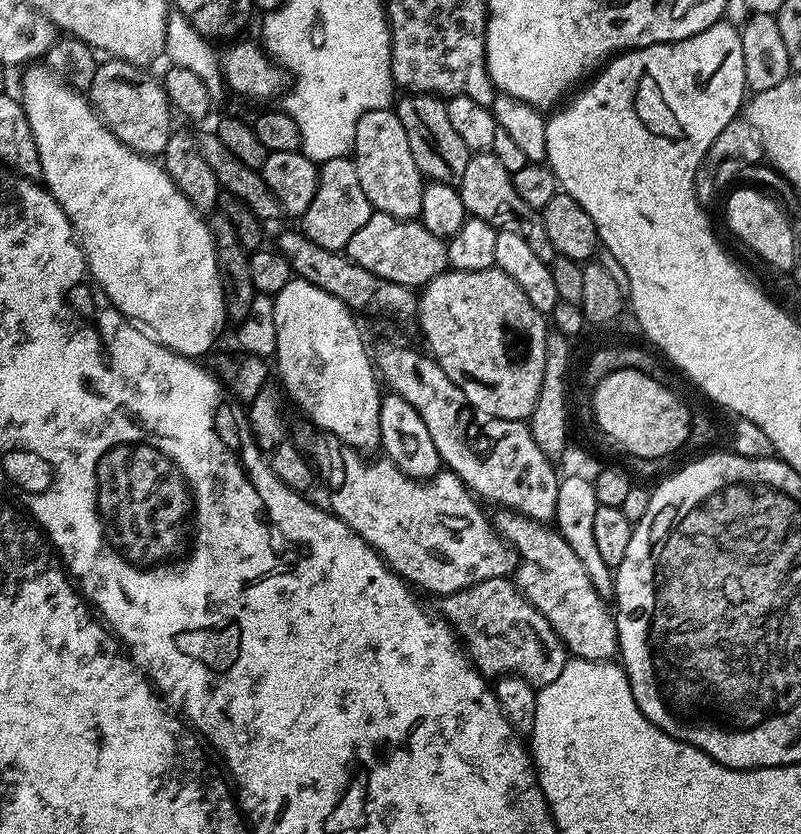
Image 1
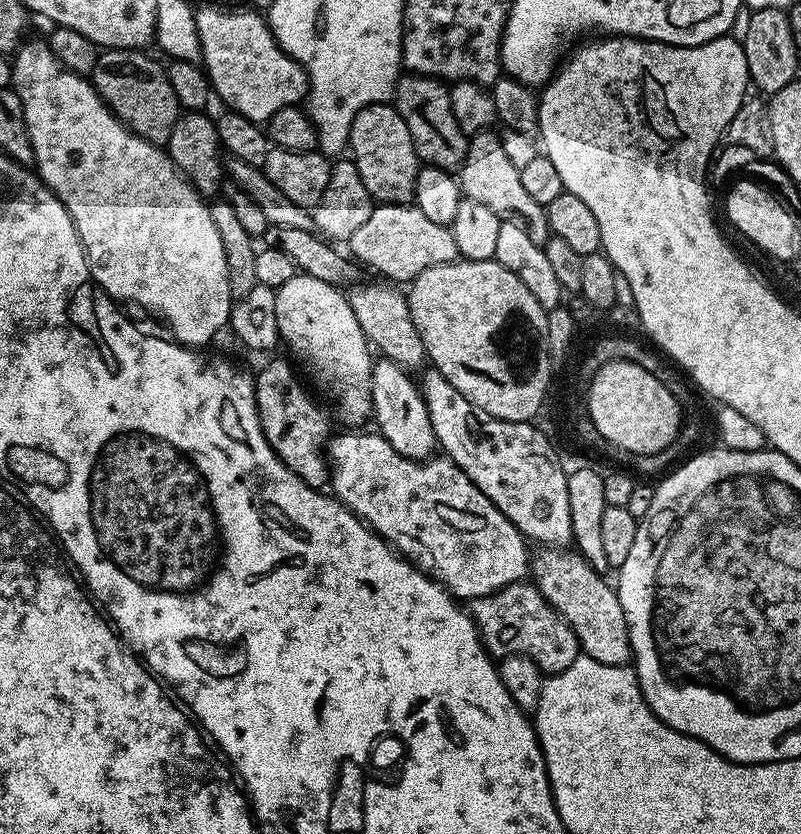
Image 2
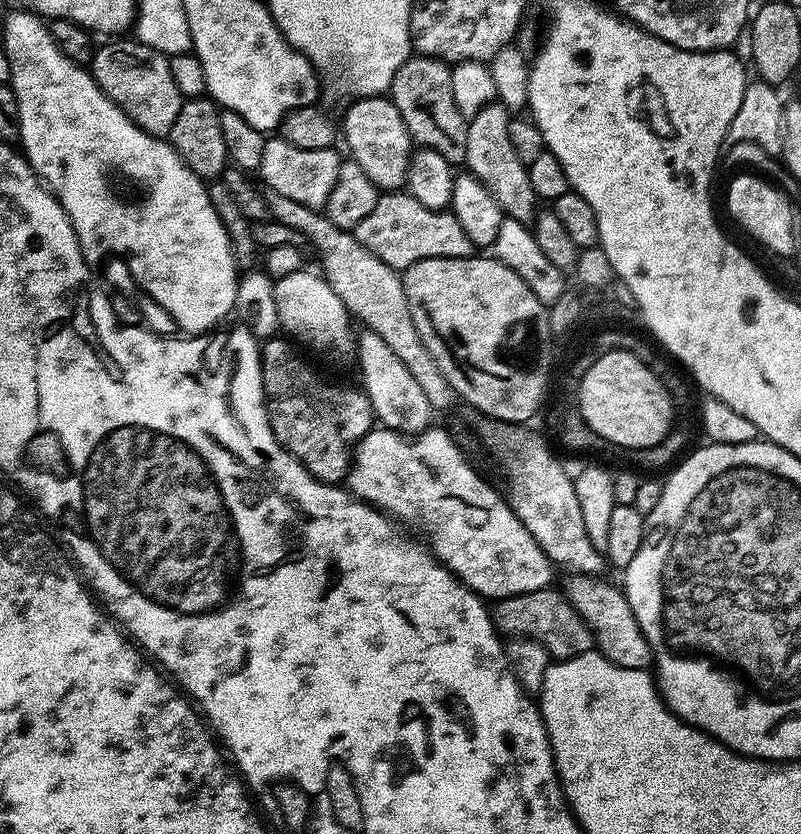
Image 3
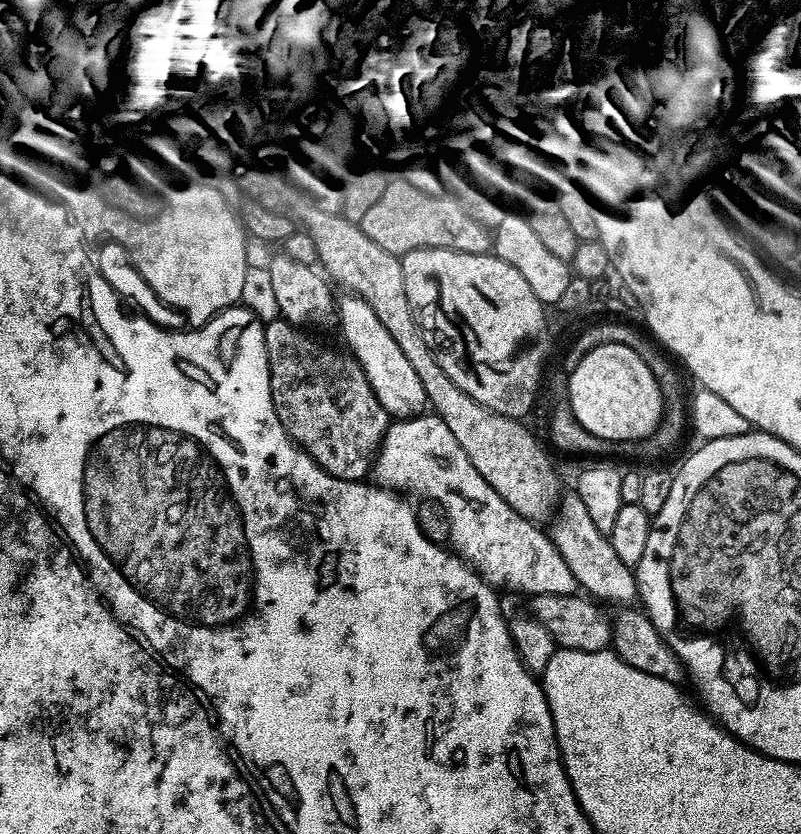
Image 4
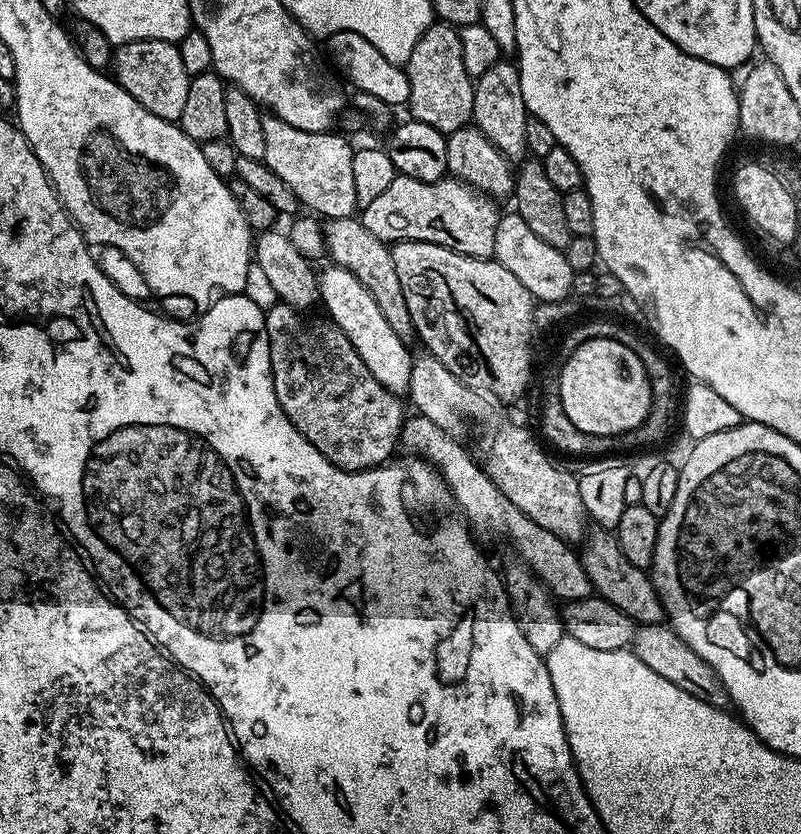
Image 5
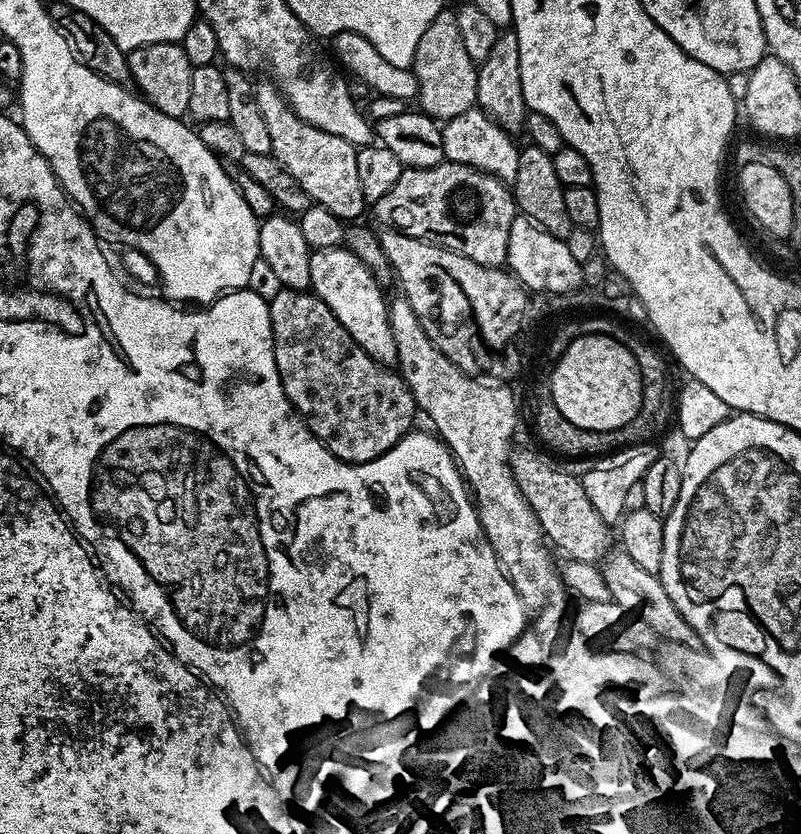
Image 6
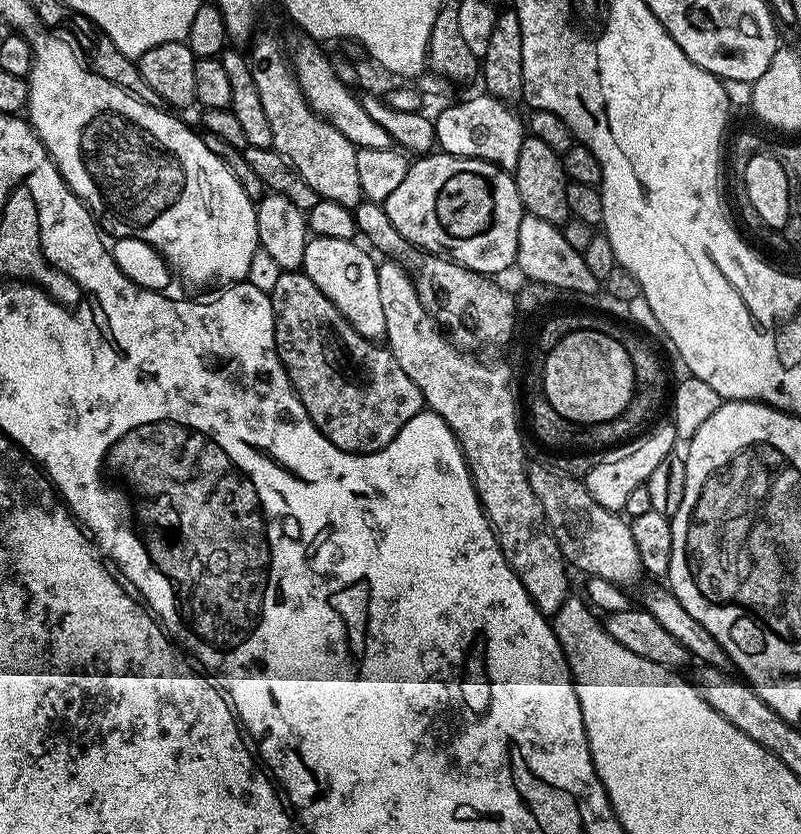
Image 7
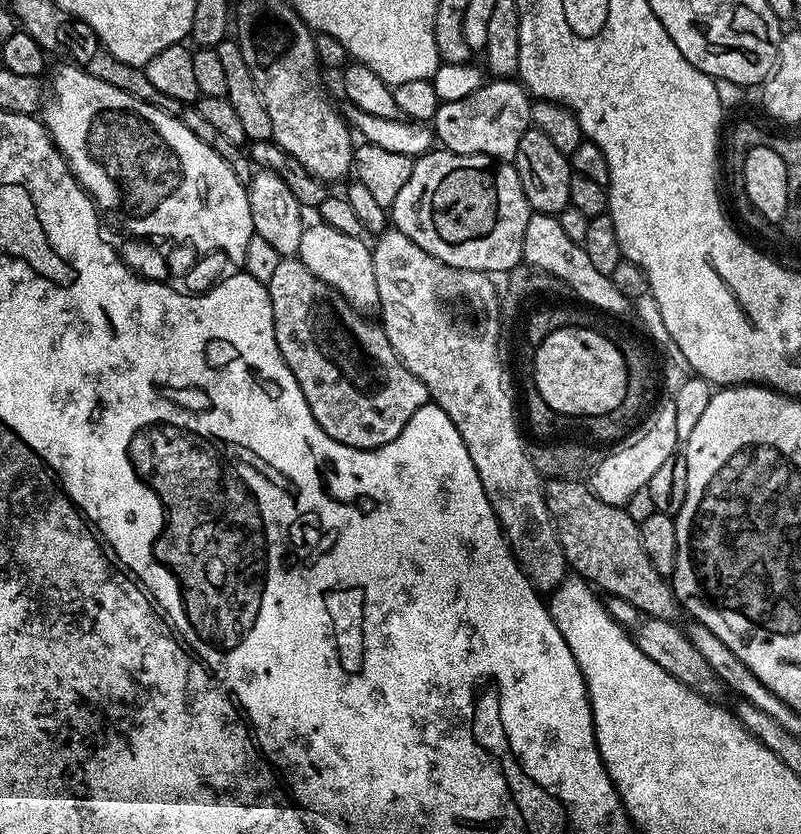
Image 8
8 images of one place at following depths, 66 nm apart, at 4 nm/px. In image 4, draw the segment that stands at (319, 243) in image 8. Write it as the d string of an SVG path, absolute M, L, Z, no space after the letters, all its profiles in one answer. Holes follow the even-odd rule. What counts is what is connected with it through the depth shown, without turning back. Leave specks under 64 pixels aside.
M351 294L341 295L338 300L338 320L340 316L340 332L344 335L347 351L355 356L378 402L387 410L389 417L406 420L421 415L428 404L428 395L422 390L422 381L418 378L414 366L406 359L406 354L394 343L394 338L386 331L386 326L378 322L378 316L362 298Z

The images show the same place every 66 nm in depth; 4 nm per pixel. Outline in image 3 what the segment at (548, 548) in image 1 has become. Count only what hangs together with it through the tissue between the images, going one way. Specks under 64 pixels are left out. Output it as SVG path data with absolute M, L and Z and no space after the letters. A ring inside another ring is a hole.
M572 574L562 585L564 599L578 610L581 618L588 623L592 631L595 647L601 656L623 668L647 669L652 664L652 651L630 610L630 602L623 591L612 584L606 584L602 578Z

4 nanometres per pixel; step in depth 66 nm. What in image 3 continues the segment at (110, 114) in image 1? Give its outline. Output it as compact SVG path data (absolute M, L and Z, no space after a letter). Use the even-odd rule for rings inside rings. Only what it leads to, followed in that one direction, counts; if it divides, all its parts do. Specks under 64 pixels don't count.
M112 38L109 44L99 45L95 49L90 63L92 77L96 79L96 85L132 121L146 134L167 138L170 134L170 126L174 126L174 118L178 118L178 110L182 110L185 97L181 96L178 86L174 86L174 77L170 74L170 59L164 53L154 50L148 44L140 43L139 39L124 40L128 38Z

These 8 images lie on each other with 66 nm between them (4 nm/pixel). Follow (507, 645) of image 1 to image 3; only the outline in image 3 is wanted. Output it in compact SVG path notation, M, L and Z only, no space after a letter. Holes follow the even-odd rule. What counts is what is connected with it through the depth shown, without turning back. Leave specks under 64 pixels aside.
M549 586L530 593L506 597L491 609L492 623L497 632L508 638L527 638L543 644L553 661L569 660L593 651L594 637L588 623L564 599L563 591Z

